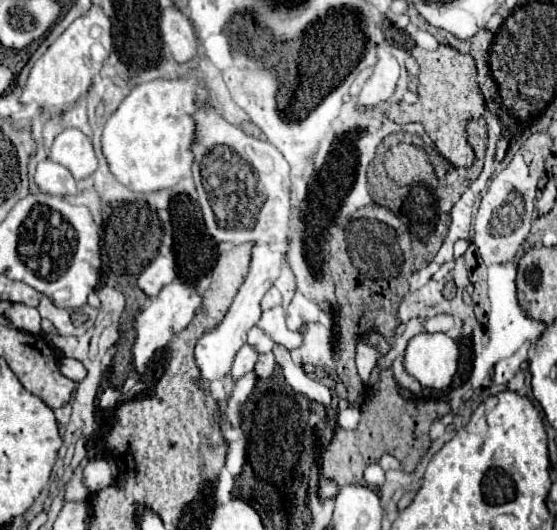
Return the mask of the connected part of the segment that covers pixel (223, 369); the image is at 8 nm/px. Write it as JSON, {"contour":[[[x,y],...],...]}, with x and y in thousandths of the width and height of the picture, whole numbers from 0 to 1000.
{"contour":[[[454,462],[454,477],[451,477],[451,504],[447,504],[447,519],[440,523],[440,534],[433,538],[418,575],[411,579],[404,602],[379,621],[375,628],[368,628],[350,655],[350,677],[361,700],[361,715],[357,715],[357,730],[372,734],[379,719],[408,708],[415,700],[415,685],[429,662],[429,655],[443,643],[443,625],[465,606],[469,598],[469,564],[472,557],[483,549],[483,542],[497,530],[501,511],[504,511],[504,492],[508,481],[479,462]]]}

